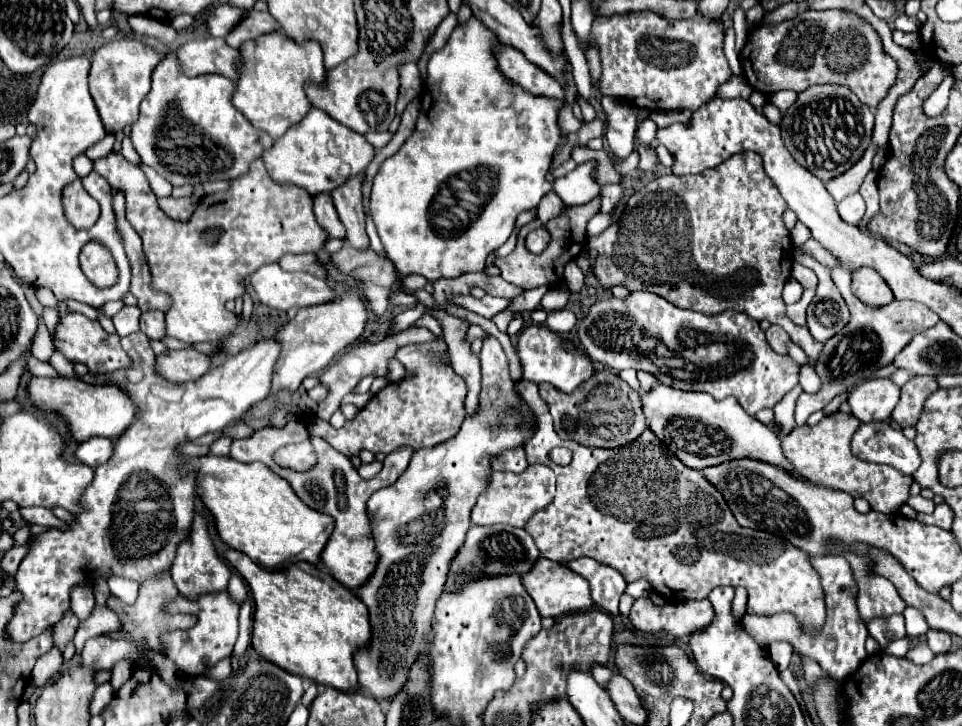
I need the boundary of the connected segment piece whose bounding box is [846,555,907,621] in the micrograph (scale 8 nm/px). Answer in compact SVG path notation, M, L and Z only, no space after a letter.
M848 555L846 559L850 561L854 577L858 581L858 611L864 621L902 613L906 609L906 603L900 599L890 581L884 581L882 577L864 577L864 561Z

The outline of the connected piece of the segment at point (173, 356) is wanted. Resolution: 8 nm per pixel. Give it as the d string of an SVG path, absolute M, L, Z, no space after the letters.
M196 349L186 351L168 351L156 359L156 369L162 377L176 383L188 383L200 379L204 373L212 369L214 361L210 355L198 353Z

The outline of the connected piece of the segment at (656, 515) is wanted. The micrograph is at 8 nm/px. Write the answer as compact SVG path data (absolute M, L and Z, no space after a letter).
M518 381L516 383L516 393L520 395L520 399L524 401L524 405L528 405L528 411L534 415L534 433L532 437L528 437L524 441L524 451L526 451L526 457L528 457L528 463L544 463L548 467L552 467L552 459L548 457L548 453L554 449L554 447L568 447L572 451L572 463L566 465L566 467L560 467L556 465L554 473L558 477L558 483L556 483L556 497L552 499L552 503L548 503L544 509L540 509L538 513L534 513L530 519L528 519L528 525L524 525L524 529L534 537L542 557L546 559L552 559L552 561L570 561L570 559L576 559L576 557L592 557L604 565L610 565L614 567L616 571L622 573L622 577L632 583L636 579L648 579L654 587L656 593L660 593L668 603L684 603L684 601L690 601L690 599L706 599L708 593L716 587L716 585L742 585L748 589L748 615L772 615L772 613L780 613L780 611L792 611L800 623L806 627L806 629L820 629L820 625L824 623L824 591L822 591L822 585L820 585L820 575L816 573L816 569L812 567L810 563L810 555L802 549L798 549L796 545L792 545L788 539L782 539L778 535L772 535L772 533L766 533L766 531L754 531L754 529L746 529L742 525L738 525L738 521L734 519L732 511L726 509L726 501L724 497L720 495L720 491L704 477L702 471L696 471L696 469L690 469L686 467L674 453L666 451L662 445L660 445L660 439L646 427L644 433L630 441L628 445L624 447L618 447L618 449L592 449L592 447L584 447L576 441L564 441L560 439L558 434L554 430L553 418L550 414L548 405L542 401L542 397L538 395L538 385L532 383L532 381Z

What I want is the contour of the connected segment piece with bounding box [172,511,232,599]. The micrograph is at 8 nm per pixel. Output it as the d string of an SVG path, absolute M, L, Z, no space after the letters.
M194 511L190 533L186 539L180 541L180 545L176 549L176 559L172 561L172 579L178 587L178 591L188 599L198 597L202 593L224 591L228 587L230 575L232 575L232 567L216 553L216 547L208 535L208 519Z

